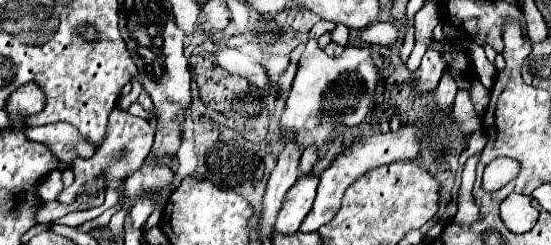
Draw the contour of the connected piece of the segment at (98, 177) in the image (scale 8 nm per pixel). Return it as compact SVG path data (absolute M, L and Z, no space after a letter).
M114 107L109 116L109 124L102 147L98 149L98 153L94 153L94 157L78 159L74 163L76 181L70 187L62 189L62 193L58 195L58 201L74 201L80 193L84 193L92 187L104 187L106 181L126 179L148 157L148 153L152 149L152 141L154 141L154 127L146 119L134 117L128 111L120 111L118 107Z

